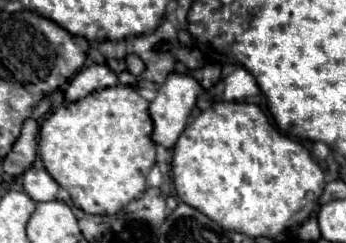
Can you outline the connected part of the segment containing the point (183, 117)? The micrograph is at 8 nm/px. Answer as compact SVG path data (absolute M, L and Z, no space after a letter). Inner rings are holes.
M172 73L158 89L156 99L150 103L150 117L154 121L152 141L172 149L178 135L186 127L190 111L200 93L200 85L190 75Z

